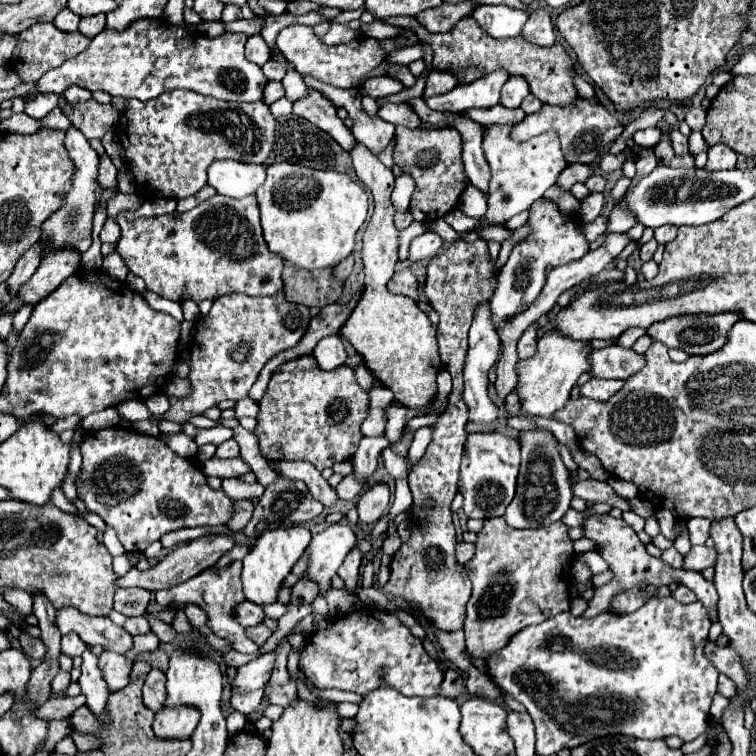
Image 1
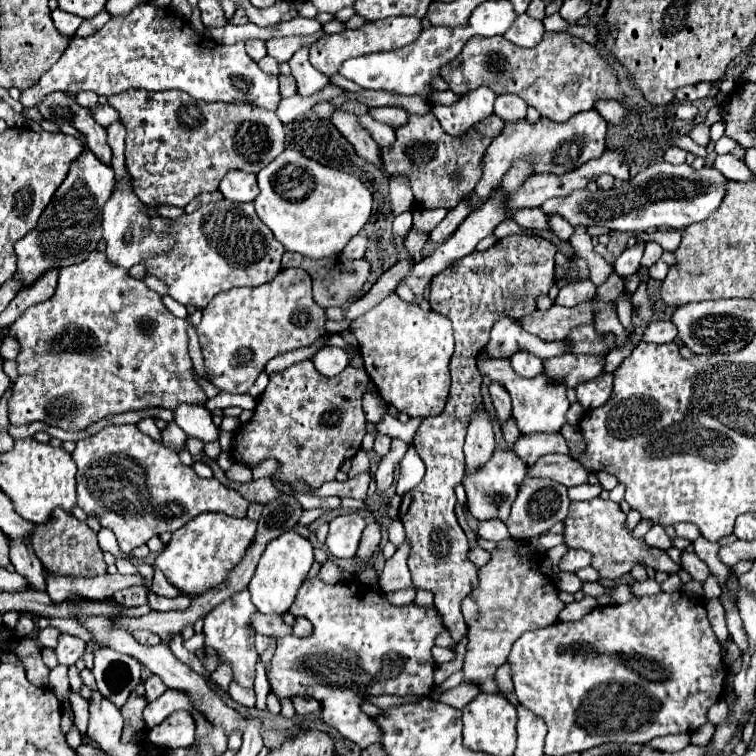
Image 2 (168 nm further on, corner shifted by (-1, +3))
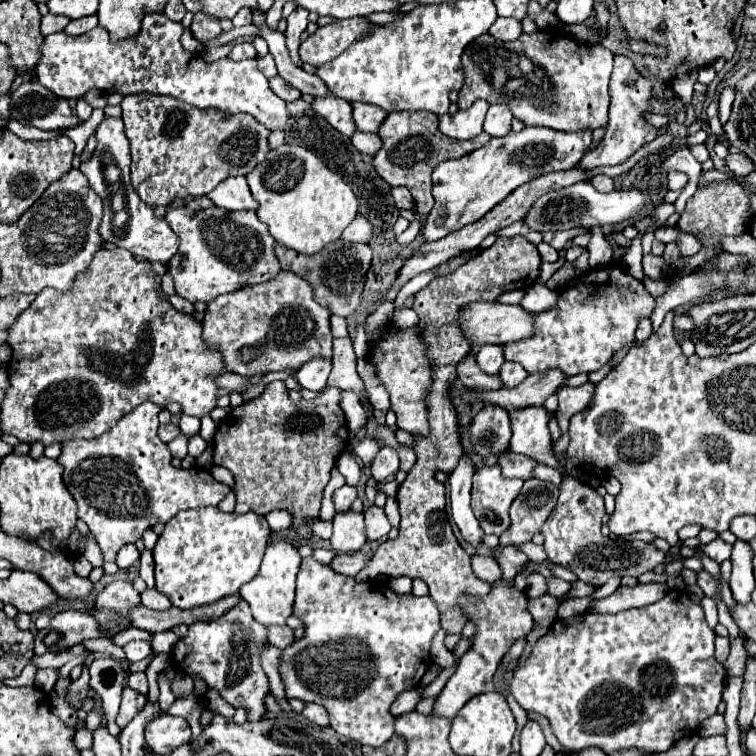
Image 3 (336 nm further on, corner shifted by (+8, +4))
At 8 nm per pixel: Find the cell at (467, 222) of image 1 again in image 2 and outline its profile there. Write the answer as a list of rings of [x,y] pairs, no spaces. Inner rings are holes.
[[[415,208],[413,212],[413,228],[419,232],[429,234],[443,218],[445,218],[447,210],[423,210],[423,208]]]

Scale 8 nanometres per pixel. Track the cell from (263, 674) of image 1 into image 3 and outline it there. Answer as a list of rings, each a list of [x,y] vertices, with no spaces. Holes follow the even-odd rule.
[[[314,557],[302,559],[296,579],[294,617],[304,625],[304,635],[282,649],[278,673],[286,697],[326,707],[330,729],[370,747],[384,745],[394,735],[390,705],[406,691],[420,685],[430,667],[430,643],[440,629],[440,613],[430,597],[396,595],[380,583],[356,583],[334,573]]]

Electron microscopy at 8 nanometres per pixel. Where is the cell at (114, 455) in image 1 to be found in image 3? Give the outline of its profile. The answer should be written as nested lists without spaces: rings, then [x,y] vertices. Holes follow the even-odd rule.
[[[152,403],[138,405],[132,413],[126,413],[112,429],[108,429],[108,433],[96,439],[80,439],[80,441],[62,443],[62,453],[58,461],[64,467],[64,483],[70,495],[78,503],[78,517],[86,521],[106,561],[114,561],[122,545],[136,543],[142,537],[142,533],[146,529],[152,529],[156,523],[166,523],[168,519],[176,517],[184,509],[218,505],[230,493],[230,487],[218,483],[206,469],[186,471],[186,469],[176,469],[172,465],[170,451],[156,433],[160,409],[162,407],[152,405]]]

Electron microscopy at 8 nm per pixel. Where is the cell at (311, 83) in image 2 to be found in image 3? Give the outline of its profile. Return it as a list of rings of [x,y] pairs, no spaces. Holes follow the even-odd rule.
[[[298,7],[290,17],[288,17],[288,29],[286,29],[286,45],[288,45],[288,51],[290,51],[290,57],[292,57],[292,63],[302,67],[302,59],[298,55],[298,47],[300,47],[300,35],[302,31],[306,29],[308,25],[308,9],[304,7]]]

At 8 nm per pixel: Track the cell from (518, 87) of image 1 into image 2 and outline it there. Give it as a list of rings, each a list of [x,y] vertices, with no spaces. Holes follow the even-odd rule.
[[[509,94],[497,96],[495,114],[497,114],[505,124],[515,124],[515,122],[523,120],[523,118],[525,118],[525,112],[527,112],[527,106],[525,106],[525,102],[521,102],[521,98],[509,96]]]

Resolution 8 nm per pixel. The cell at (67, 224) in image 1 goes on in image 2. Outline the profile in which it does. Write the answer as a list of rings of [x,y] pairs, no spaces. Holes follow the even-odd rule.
[[[83,152],[77,162],[73,162],[67,178],[57,188],[49,206],[43,210],[37,226],[21,240],[15,242],[17,254],[17,276],[21,286],[31,286],[49,270],[61,270],[79,264],[89,252],[97,248],[101,240],[103,206],[111,198],[115,186],[115,172],[111,166],[99,162],[95,154]]]

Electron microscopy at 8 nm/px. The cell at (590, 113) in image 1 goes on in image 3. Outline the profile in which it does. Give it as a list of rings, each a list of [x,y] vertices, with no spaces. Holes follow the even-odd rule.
[[[524,127],[520,133],[510,131],[504,137],[490,139],[484,147],[452,161],[442,161],[432,173],[432,195],[436,205],[432,207],[424,225],[422,237],[426,241],[438,241],[448,233],[462,229],[464,225],[478,221],[492,207],[504,201],[516,187],[552,171],[566,171],[578,165],[582,155],[592,145],[592,131],[584,133],[558,133],[546,127]]]

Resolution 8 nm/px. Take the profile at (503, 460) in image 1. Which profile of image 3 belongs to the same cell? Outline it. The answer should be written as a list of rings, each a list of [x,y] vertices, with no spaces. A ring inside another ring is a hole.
[[[484,465],[476,471],[472,483],[472,509],[484,533],[502,535],[508,525],[508,509],[516,493],[520,493],[520,479],[504,479],[500,465]]]

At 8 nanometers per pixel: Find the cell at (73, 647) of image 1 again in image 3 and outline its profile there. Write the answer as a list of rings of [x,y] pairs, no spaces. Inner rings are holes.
[[[74,645],[74,647],[64,649],[64,653],[46,653],[46,655],[42,655],[42,657],[36,657],[34,661],[36,661],[36,667],[54,667],[54,669],[58,669],[58,667],[62,667],[66,661],[70,661],[72,657],[80,655],[82,651],[84,651],[84,647]]]

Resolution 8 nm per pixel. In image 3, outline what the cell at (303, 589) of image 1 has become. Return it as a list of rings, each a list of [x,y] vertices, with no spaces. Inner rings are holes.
[[[362,549],[356,553],[340,553],[330,561],[330,567],[332,567],[332,571],[336,571],[340,575],[354,577],[370,557],[372,557],[372,551],[368,551],[368,549],[366,551]]]

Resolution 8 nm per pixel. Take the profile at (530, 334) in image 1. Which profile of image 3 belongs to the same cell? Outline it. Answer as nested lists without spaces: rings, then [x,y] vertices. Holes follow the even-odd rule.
[[[504,361],[502,369],[500,369],[500,377],[502,377],[502,383],[506,387],[516,387],[520,385],[524,379],[526,379],[528,373],[524,373],[524,367],[522,365],[516,365],[512,361]]]

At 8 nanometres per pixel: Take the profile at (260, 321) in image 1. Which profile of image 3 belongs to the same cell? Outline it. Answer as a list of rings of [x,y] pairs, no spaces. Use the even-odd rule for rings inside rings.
[[[280,271],[276,279],[272,281],[266,281],[266,283],[260,283],[260,285],[246,285],[244,289],[236,289],[232,293],[226,293],[226,295],[220,295],[216,299],[212,299],[210,303],[206,303],[206,311],[204,311],[204,319],[202,319],[202,337],[204,337],[204,343],[210,347],[210,349],[218,349],[220,355],[222,355],[222,361],[224,361],[224,367],[232,373],[238,373],[238,375],[260,375],[260,373],[270,373],[270,371],[280,371],[280,369],[300,369],[308,359],[312,357],[330,357],[332,355],[332,335],[330,335],[330,311],[322,305],[318,305],[312,297],[312,289],[308,285],[308,281],[304,281],[302,277],[296,277],[296,273],[288,273],[288,271]]]

